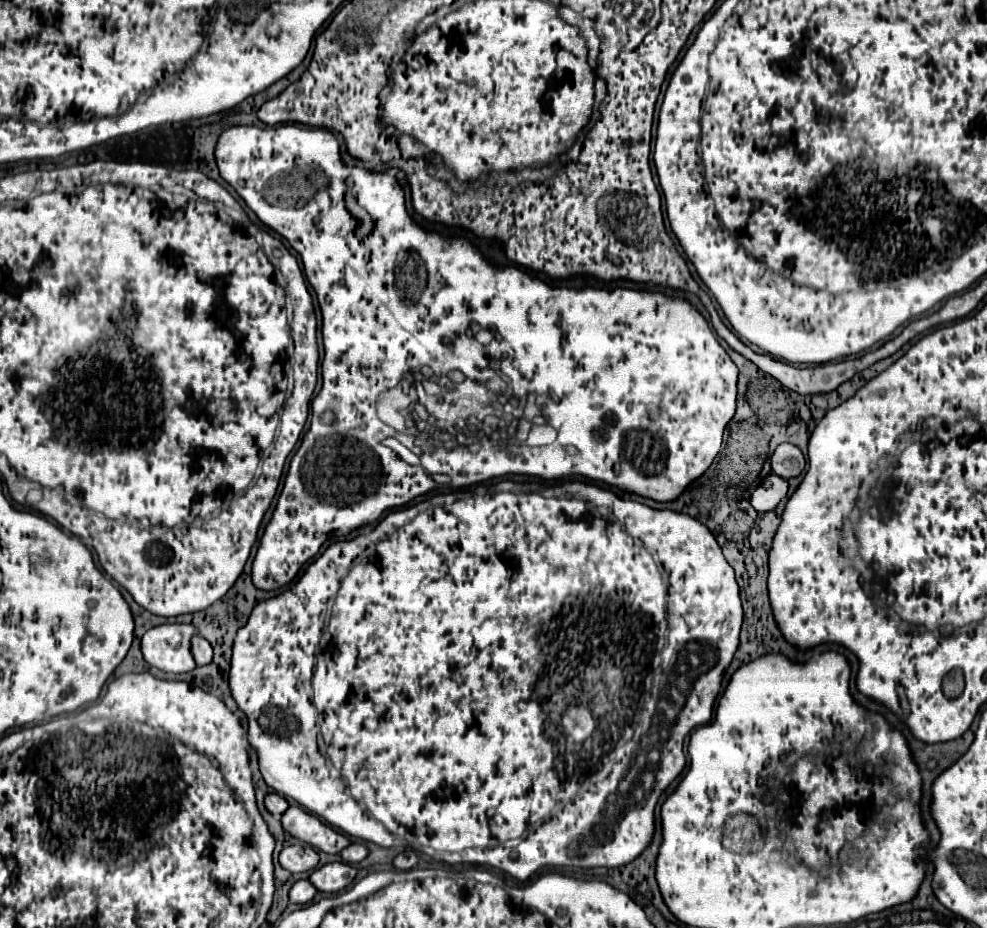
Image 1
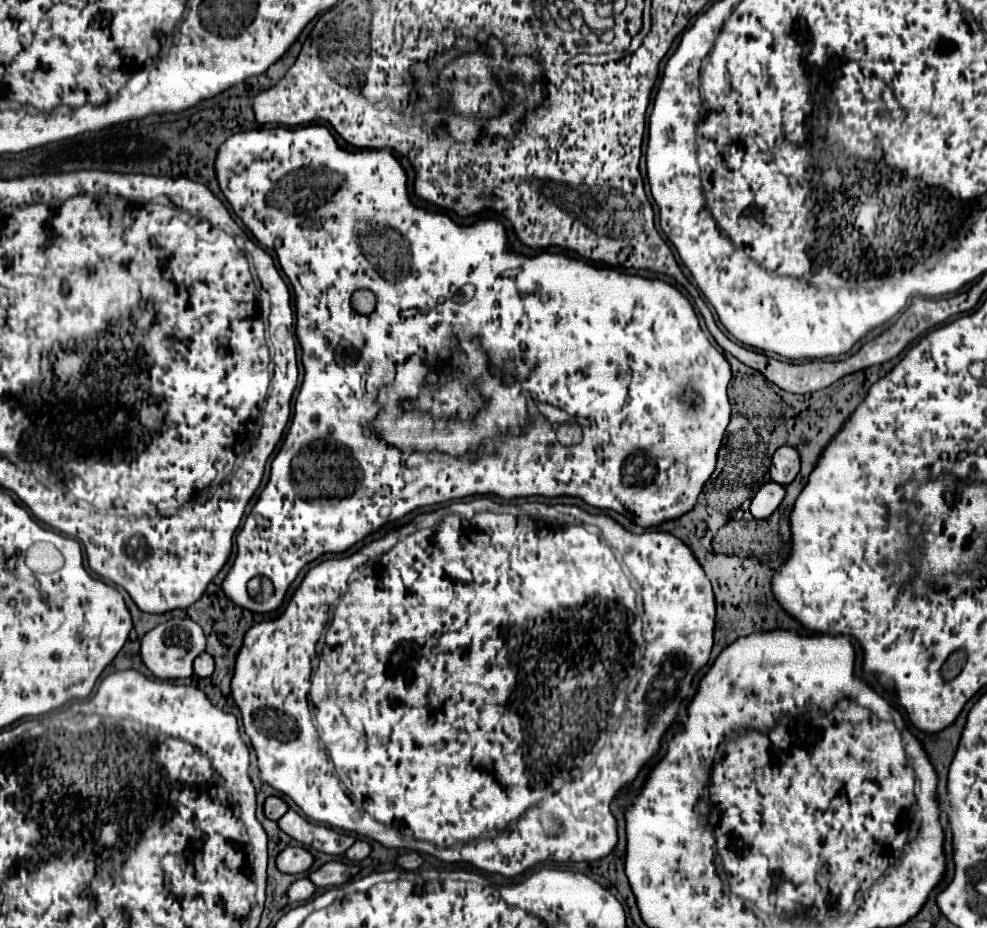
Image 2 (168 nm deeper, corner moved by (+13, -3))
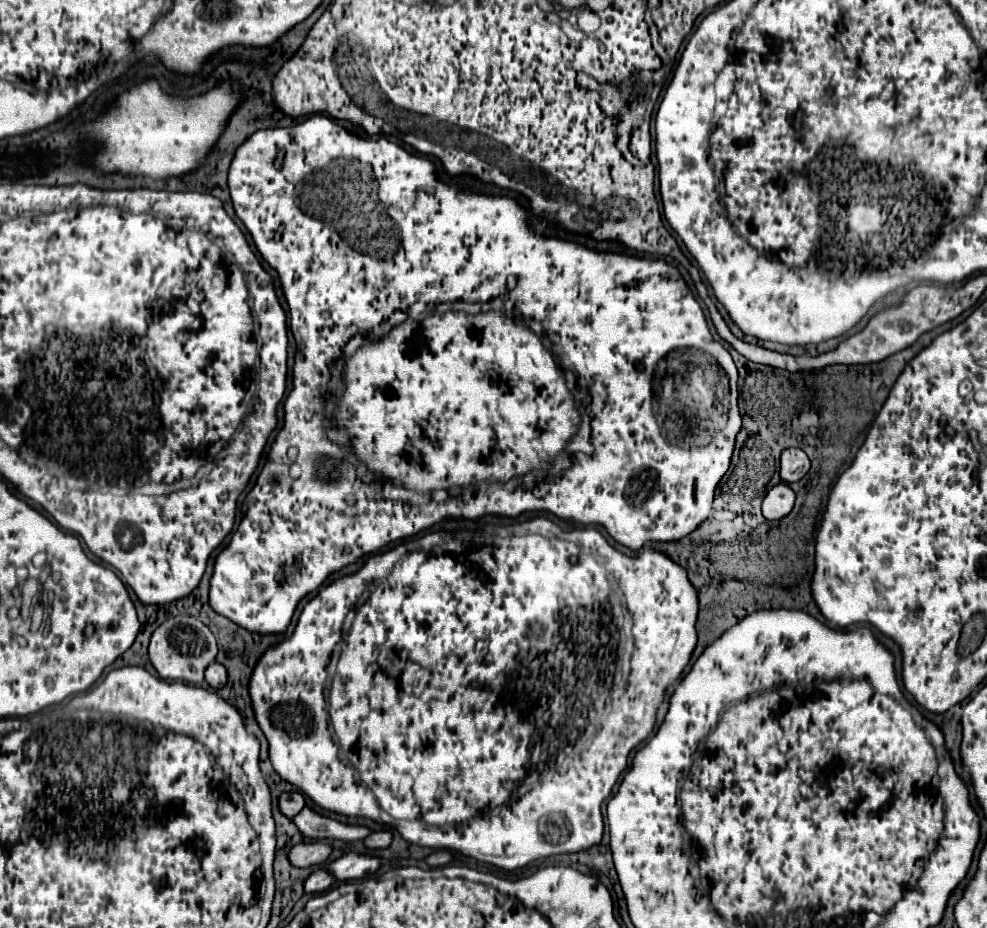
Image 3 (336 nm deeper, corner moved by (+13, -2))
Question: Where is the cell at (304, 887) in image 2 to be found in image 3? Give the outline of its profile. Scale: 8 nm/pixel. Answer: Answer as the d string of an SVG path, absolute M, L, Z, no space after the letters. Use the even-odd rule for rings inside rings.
M316 870L316 872L312 872L312 874L306 878L306 882L304 882L304 892L306 892L306 894L318 894L318 892L328 890L332 884L334 884L334 878L332 878L326 870Z

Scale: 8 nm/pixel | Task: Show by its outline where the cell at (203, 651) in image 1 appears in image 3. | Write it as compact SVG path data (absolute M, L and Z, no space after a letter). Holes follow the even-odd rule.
M212 662L204 672L204 680L212 688L222 688L226 684L226 668L222 664L218 664L218 662Z

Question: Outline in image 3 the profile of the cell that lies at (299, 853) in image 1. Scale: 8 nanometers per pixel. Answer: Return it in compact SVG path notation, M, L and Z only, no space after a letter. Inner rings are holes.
M312 842L312 844L296 844L290 854L288 860L292 866L296 868L308 868L314 864L324 862L330 856L330 846L324 842Z

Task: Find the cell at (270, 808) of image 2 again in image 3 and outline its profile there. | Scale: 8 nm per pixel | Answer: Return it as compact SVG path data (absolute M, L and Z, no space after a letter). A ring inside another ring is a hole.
M284 792L278 798L278 808L284 816L294 818L304 808L304 796L300 792Z

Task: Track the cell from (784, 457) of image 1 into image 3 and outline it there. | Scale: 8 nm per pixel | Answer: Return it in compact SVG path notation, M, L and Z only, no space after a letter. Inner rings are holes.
M788 448L782 452L780 458L780 478L786 484L798 482L810 470L810 460L802 458L800 448Z

